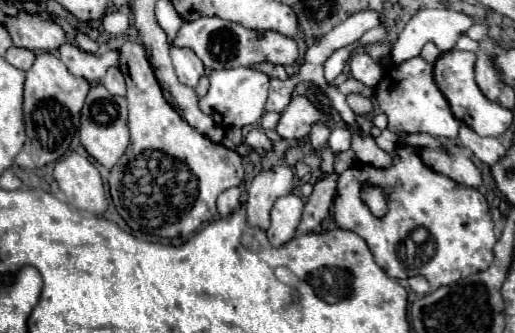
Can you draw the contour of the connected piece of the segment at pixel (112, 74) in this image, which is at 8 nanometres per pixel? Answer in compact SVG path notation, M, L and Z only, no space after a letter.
M111 67L111 69L107 71L107 75L103 77L103 85L107 87L107 91L109 91L111 95L125 97L125 91L127 91L125 79L123 79L123 73L121 73L117 67Z

